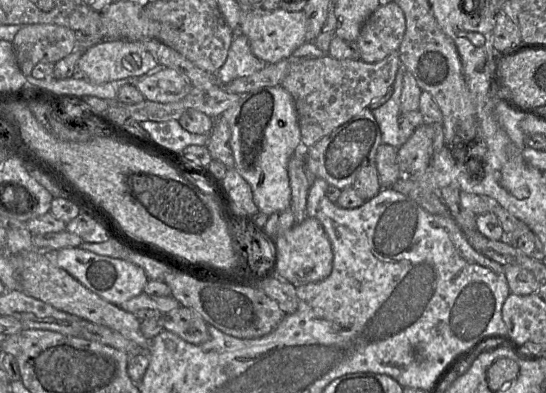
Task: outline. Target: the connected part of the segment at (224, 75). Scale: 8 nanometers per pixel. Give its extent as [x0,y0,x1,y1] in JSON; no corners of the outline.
[216,35,266,85]

